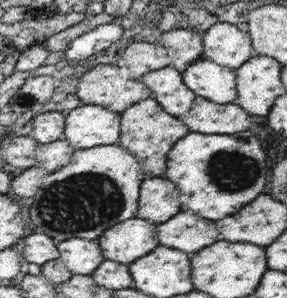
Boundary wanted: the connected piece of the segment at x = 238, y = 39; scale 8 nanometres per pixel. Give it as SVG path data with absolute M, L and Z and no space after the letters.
M217 21L202 34L202 41L204 46L203 58L233 70L237 70L255 56L250 34L241 31L236 24Z

